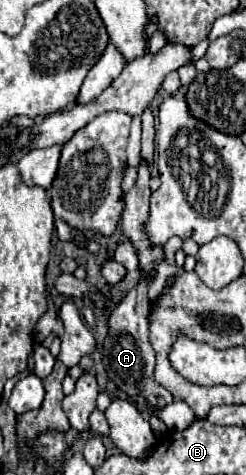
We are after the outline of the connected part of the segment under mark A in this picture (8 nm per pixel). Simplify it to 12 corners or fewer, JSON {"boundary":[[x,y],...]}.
{"boundary":[[147,282],[111,310],[103,344],[109,380],[153,408],[173,396],[153,378]]}

